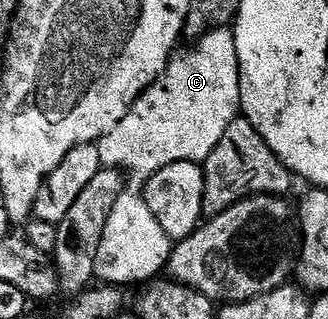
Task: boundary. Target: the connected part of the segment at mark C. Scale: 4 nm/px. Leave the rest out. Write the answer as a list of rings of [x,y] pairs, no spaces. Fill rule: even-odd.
[[[227,28],[211,30],[192,46],[195,46],[192,50],[187,50],[184,54],[176,53],[168,61],[163,75],[136,100],[125,120],[121,120],[117,128],[113,128],[110,134],[101,139],[102,165],[121,168],[130,188],[124,189],[123,197],[117,200],[117,204],[113,204],[113,212],[109,212],[109,224],[105,224],[97,263],[97,278],[100,283],[127,288],[130,282],[147,284],[156,276],[162,275],[159,274],[162,270],[164,273],[171,257],[173,242],[161,224],[157,224],[153,212],[149,212],[147,201],[140,197],[140,191],[147,185],[149,178],[169,164],[184,160],[206,160],[209,152],[217,148],[217,140],[225,136],[225,128],[229,128],[229,124],[240,117],[239,61],[234,33]]]

